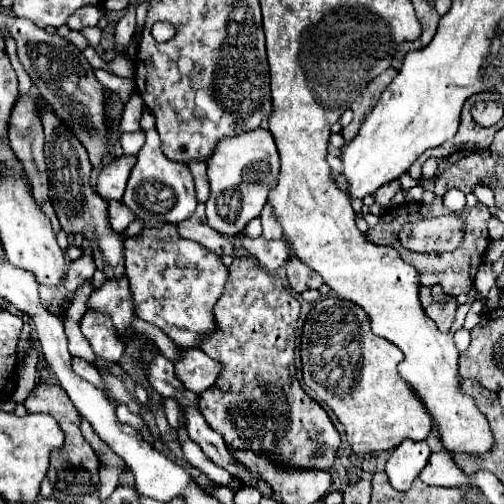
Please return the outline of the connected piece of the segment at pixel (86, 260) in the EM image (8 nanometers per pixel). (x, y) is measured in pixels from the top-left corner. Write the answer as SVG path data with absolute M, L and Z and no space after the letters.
M82 255L80 259L72 261L66 271L66 279L64 279L66 289L76 291L80 285L84 285L88 279L92 279L94 271L96 271L96 265L94 265L92 255Z

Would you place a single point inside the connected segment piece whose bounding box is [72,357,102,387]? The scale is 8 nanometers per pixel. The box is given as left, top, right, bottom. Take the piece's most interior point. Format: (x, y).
(86, 370)

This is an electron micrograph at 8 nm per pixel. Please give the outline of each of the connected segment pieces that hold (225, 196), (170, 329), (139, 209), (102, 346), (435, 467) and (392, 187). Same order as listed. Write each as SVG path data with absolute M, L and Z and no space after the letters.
M256 129L254 133L226 139L218 145L214 157L210 157L206 165L210 181L210 199L206 201L208 225L220 235L236 237L244 231L248 221L260 217L260 211L266 205L266 195L276 185L280 159L274 137L266 129Z
M164 225L162 229L142 229L136 237L124 241L126 245L126 279L130 283L130 295L134 303L134 313L138 319L148 321L162 329L176 345L194 347L202 335L214 331L214 317L212 307L222 295L228 269L220 261L218 255L202 249L196 241L182 239L176 231L176 225Z
M156 129L146 131L146 143L136 155L136 165L130 173L126 193L122 203L142 221L162 221L162 223L180 223L194 215L198 205L194 195L192 175L186 163L178 163L168 159L160 149L160 137Z
M86 311L82 325L80 325L84 337L90 341L94 353L110 363L116 363L120 355L124 353L124 341L116 333L112 319L108 315L96 313L96 311Z
M442 451L430 455L430 461L420 473L420 479L426 485L438 485L438 487L462 487L468 481L468 477L454 463L454 459L446 457L446 453Z
M392 181L390 185L382 185L382 189L378 189L378 191L374 193L374 201L376 201L382 209L388 209L390 203L392 203L392 199L394 199L394 195L396 195L396 191L400 191L400 183L398 183L398 181Z

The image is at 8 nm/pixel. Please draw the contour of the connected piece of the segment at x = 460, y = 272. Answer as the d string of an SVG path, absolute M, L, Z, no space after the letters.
M478 205L476 209L470 209L470 211L466 209L460 215L464 217L464 229L466 229L462 245L456 251L452 251L452 253L440 253L440 255L436 255L434 265L428 265L428 267L436 267L436 283L442 285L444 293L454 295L454 297L460 295L460 293L468 293L470 287L474 285L474 275L476 275L476 271L478 271L480 263L482 263L482 257L484 257L488 241L490 241L488 229L486 229L486 223L490 219L490 209L486 205Z

